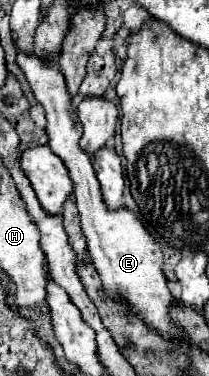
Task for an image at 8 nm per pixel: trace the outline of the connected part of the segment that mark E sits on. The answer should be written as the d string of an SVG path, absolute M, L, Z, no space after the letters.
M17 49L17 63L27 77L35 99L45 109L45 115L47 115L45 133L49 135L49 147L57 157L61 157L61 161L69 169L69 177L75 185L73 195L79 209L81 229L83 229L83 235L87 237L87 251L93 259L95 269L101 275L101 281L107 293L111 297L117 297L117 295L123 297L129 303L129 307L135 313L141 313L141 319L147 325L153 325L159 331L159 335L163 335L165 339L181 339L183 329L173 325L169 319L169 307L175 305L177 299L171 295L167 287L167 279L161 271L161 263L163 263L161 247L157 247L157 241L149 235L149 231L143 227L141 219L133 211L125 207L119 211L105 209L105 203L99 197L99 181L95 177L91 157L79 147L81 123L75 115L75 107L71 105L71 95L59 71L59 63L39 57L35 53L27 55L19 49Z

